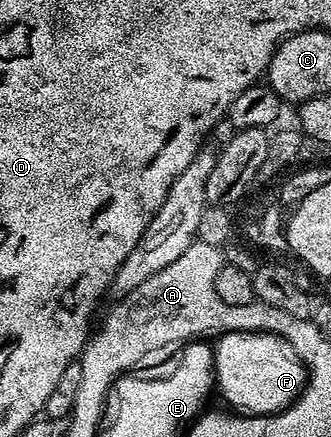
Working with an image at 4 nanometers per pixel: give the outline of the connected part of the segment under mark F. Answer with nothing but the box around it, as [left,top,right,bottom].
[219,330,315,417]

